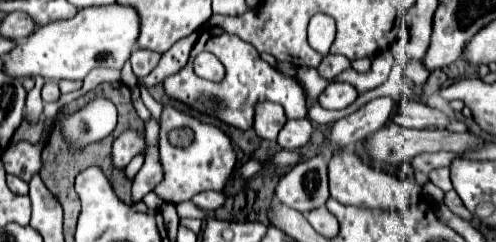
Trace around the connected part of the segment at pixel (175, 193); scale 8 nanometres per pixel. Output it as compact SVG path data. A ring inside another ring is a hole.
M165 106L161 112L161 124L159 124L159 162L163 166L163 180L155 186L153 192L163 202L179 204L183 200L191 200L195 194L205 190L223 190L225 180L235 168L237 154L235 154L235 148L231 146L231 140L219 128L199 122L197 118L185 112L179 112L173 106ZM177 126L187 126L195 134L195 140L185 148L175 148L167 140L167 132Z

